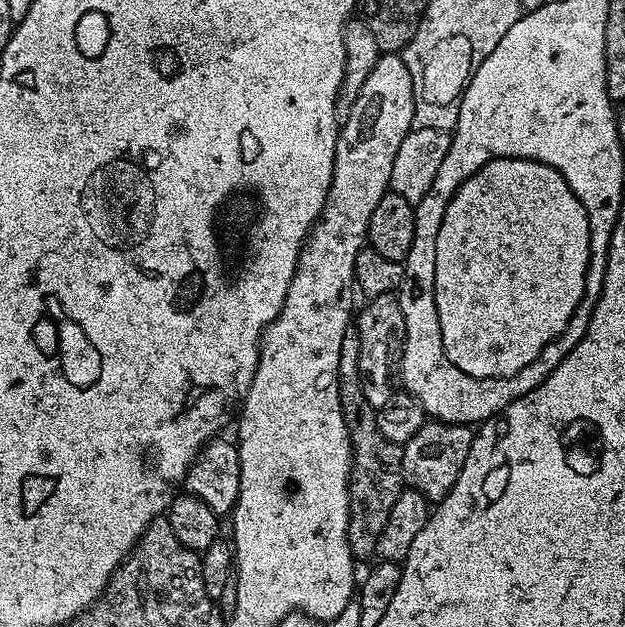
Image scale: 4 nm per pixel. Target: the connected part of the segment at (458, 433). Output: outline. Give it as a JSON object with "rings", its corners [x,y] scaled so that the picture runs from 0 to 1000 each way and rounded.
{"rings":[[[683,671],[643,713],[643,769],[654,781],[670,783],[690,804],[699,805],[730,774],[736,748],[755,716],[760,689],[744,675],[704,675]]]}

